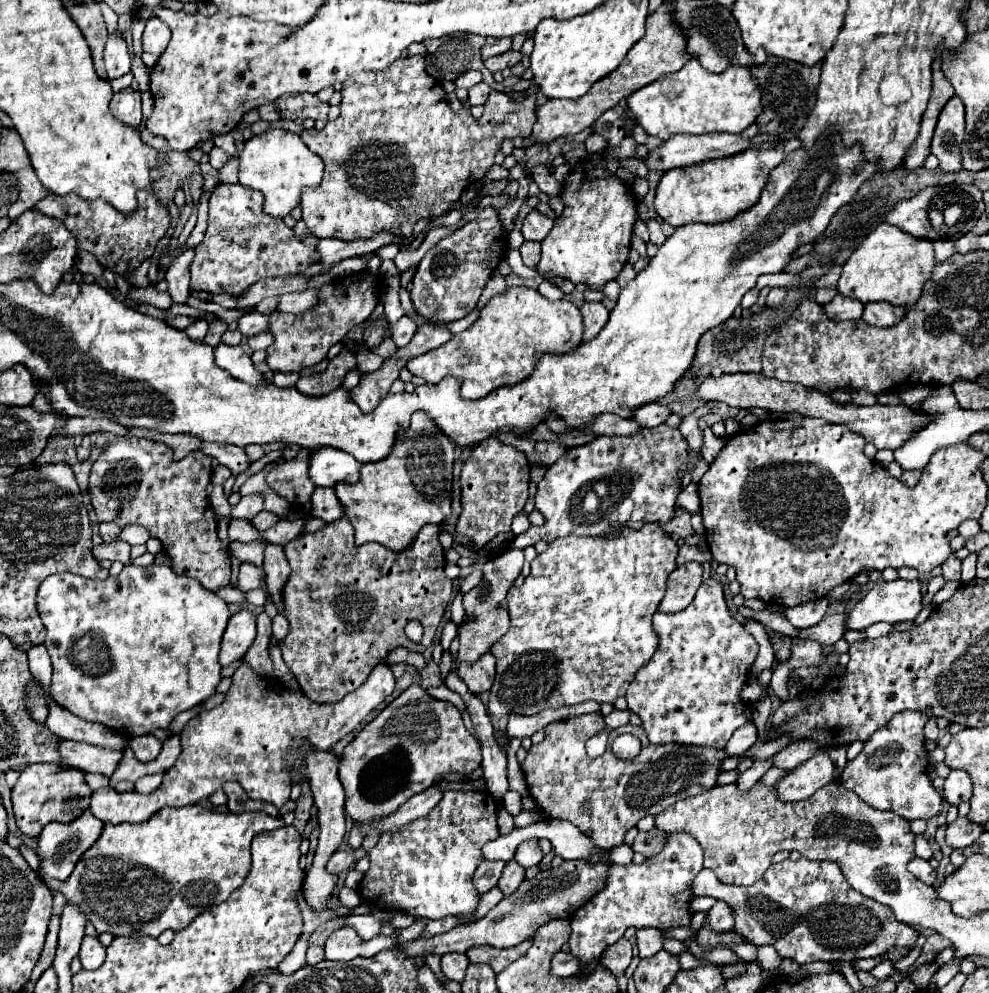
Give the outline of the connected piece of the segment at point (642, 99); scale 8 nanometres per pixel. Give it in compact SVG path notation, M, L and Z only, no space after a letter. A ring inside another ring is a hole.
M698 60L686 62L682 70L652 82L644 90L632 94L626 102L636 114L638 124L660 140L676 134L706 134L706 132L744 132L762 112L758 80L748 68L730 66L724 74L712 74L700 66Z

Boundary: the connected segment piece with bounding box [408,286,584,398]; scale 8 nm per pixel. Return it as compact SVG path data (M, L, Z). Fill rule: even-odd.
M508 288L506 294L492 298L482 308L474 326L456 334L444 346L412 358L408 370L428 384L436 384L444 376L454 376L460 380L462 398L484 398L500 386L526 380L544 352L576 350L582 334L582 314L570 300L552 302L534 288Z

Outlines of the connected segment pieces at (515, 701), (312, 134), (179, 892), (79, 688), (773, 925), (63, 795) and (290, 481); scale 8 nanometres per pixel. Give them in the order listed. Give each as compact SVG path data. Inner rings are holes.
M658 524L640 530L620 530L618 538L556 538L550 548L532 562L530 576L520 588L508 592L510 630L492 644L490 652L498 658L498 672L490 688L488 712L494 718L508 714L536 714L546 708L572 706L586 700L610 702L624 696L634 674L658 648L652 616L666 592L668 574L676 568L678 544L664 534Z
M422 54L416 56L406 56L406 58L398 58L396 62L392 62L392 66L388 66L386 70L380 72L358 72L352 78L348 78L348 82L342 84L342 102L340 102L340 116L332 122L326 122L326 126L322 130L304 130L300 134L300 138L304 140L306 146L312 146L312 152L318 154L324 160L324 180L320 188L308 188L302 194L302 220L306 222L308 230L318 236L318 238L338 238L338 240L368 240L372 238L376 232L394 232L396 236L406 236L412 238L414 236L414 224L422 218L430 218L430 216L440 216L446 210L450 210L450 206L454 202L460 200L460 194L476 184L478 180L482 180L492 164L494 164L494 156L496 152L502 148L504 140L512 140L512 138L528 138L532 134L532 126L536 122L536 114L534 114L534 96L526 96L522 102L512 102L508 92L492 92L488 102L484 104L484 114L480 120L476 120L470 114L470 108L462 108L460 112L454 112L448 104L448 96L446 90L438 84L436 78L426 74L426 60Z
M200 804L162 808L140 824L106 824L96 844L82 854L74 872L64 882L56 882L54 888L60 890L68 902L78 904L100 934L110 932L114 936L158 938L168 928L174 932L186 928L198 914L218 906L238 886L242 886L250 870L252 838L260 832L278 830L282 826L282 818L272 818L260 810L222 814Z
M130 564L130 566L124 566L124 570L118 576L108 576L106 580L88 580L70 572L60 572L60 574L48 576L40 584L38 594L36 594L36 606L40 612L42 624L46 626L44 646L52 658L52 670L54 670L50 694L62 708L76 714L78 718L98 722L98 724L104 724L106 728L126 732L132 736L144 736L158 728L168 728L168 724L172 722L176 714L202 704L216 692L216 686L220 682L220 664L218 664L220 640L226 630L226 622L230 620L232 614L228 610L228 604L220 596L212 594L210 590L204 590L204 586L200 586L194 578L176 576L168 566L156 566L156 564L146 566L146 568Z
M786 858L780 864L772 864L764 876L752 886L730 886L724 884L712 874L712 870L702 870L694 880L694 892L698 896L714 896L716 900L726 902L734 912L734 932L756 946L774 946L780 958L790 958L798 964L808 962L854 962L860 958L876 958L894 946L912 948L918 938L918 930L908 924L900 924L892 918L892 912L886 906L880 906L876 900L860 894L848 886L840 866L826 860L808 860L808 858Z
M52 764L28 766L20 772L18 784L12 790L14 816L20 832L30 838L38 838L42 828L50 822L72 822L90 806L92 790L78 768L58 768Z
M300 450L296 458L278 464L266 476L266 484L286 498L292 506L306 506L316 484L308 478L310 450Z

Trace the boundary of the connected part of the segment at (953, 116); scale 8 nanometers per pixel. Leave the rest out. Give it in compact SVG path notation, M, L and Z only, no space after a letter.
M952 96L942 108L930 152L940 160L940 170L958 172L960 166L960 144L964 140L964 104L958 96Z

